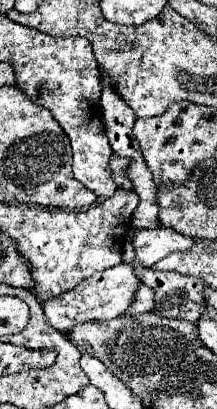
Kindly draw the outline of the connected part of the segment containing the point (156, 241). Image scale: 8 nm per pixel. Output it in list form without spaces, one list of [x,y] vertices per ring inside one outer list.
[[[159,227],[157,229],[138,229],[133,235],[135,261],[141,267],[153,267],[155,261],[163,259],[172,252],[186,252],[201,243],[199,237],[185,237],[177,231]]]

